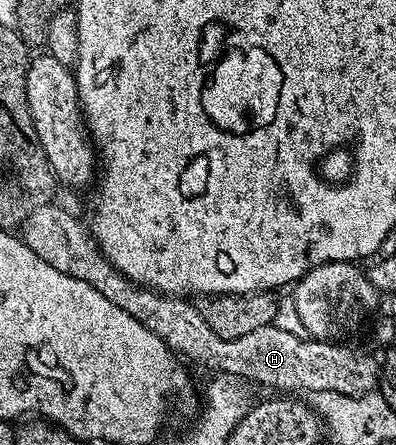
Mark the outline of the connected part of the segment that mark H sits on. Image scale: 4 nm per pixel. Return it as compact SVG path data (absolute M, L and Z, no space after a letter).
M50 204L37 209L21 225L21 238L25 244L53 270L88 283L109 302L157 334L173 352L208 368L208 373L238 376L244 382L279 388L275 390L285 394L333 391L358 397L376 391L380 361L371 356L362 356L359 352L351 353L349 349L342 348L342 343L304 338L298 331L295 333L287 328L279 328L278 323L261 326L261 330L253 330L253 334L244 334L242 338L221 338L221 334L214 333L213 328L205 322L203 311L197 304L195 306L182 297L164 296L149 288L142 288L121 275L105 258L99 244L92 238L90 229L57 205Z

